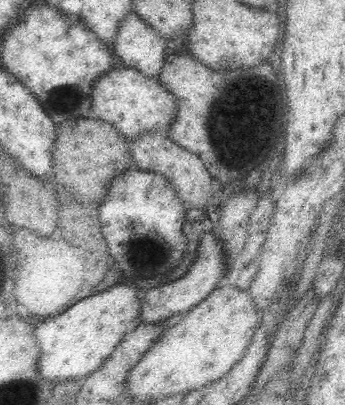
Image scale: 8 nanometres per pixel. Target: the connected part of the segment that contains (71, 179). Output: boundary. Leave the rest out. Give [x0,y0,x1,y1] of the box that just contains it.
[51,117,136,204]

